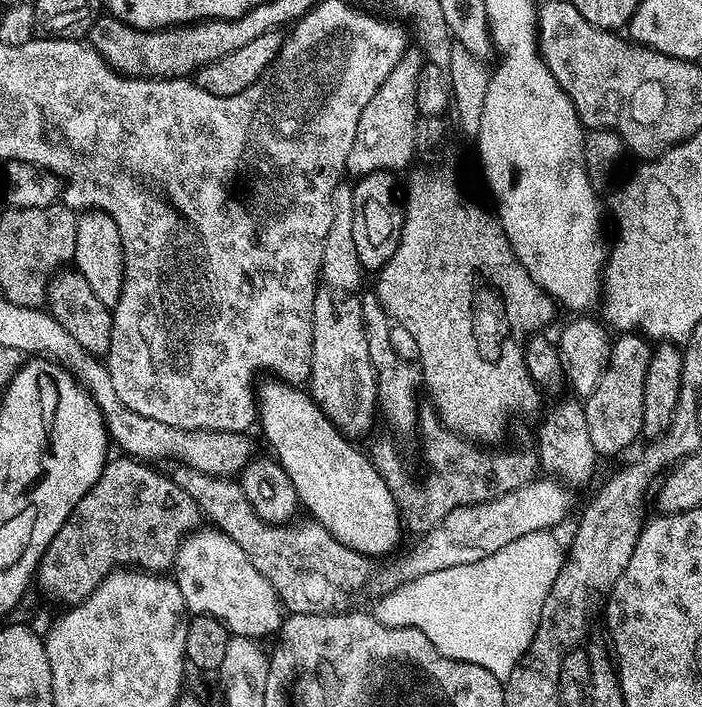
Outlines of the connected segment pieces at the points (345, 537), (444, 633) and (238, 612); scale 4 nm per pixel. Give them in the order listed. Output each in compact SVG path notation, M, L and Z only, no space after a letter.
M269 379L269 384L258 392L258 428L264 431L268 444L272 447L271 455L286 470L290 482L294 482L294 490L298 494L303 511L311 519L330 530L342 546L350 546L363 556L377 558L392 552L400 544L402 521L400 507L396 505L390 486L378 474L372 465L372 457L367 451L359 452L353 441L332 425L326 414L312 401L311 395L303 387L285 384L283 380Z
M552 530L526 534L502 546L502 550L490 554L490 558L482 558L482 562L470 562L470 566L450 566L450 570L422 574L422 578L414 578L414 582L406 582L394 591L381 595L380 601L370 608L370 615L382 622L382 626L422 630L422 634L434 642L434 650L446 658L482 666L494 674L494 678L506 681L530 646L538 618L542 614L542 602L546 602L546 594L550 594L550 586L554 586L554 578L558 578L558 570L562 570L564 565L566 552L562 544L560 548L556 541L556 534Z
M201 527L182 541L176 555L174 579L178 590L182 590L182 598L186 602L189 613L218 618L227 626L231 635L253 638L268 635L269 638L272 638L279 633L282 623L282 605L275 586L266 578L262 578L262 574L258 574L258 570L254 570L250 558L246 558L246 550L242 550L242 546L238 546L238 542L234 542L234 538L230 538L219 528Z

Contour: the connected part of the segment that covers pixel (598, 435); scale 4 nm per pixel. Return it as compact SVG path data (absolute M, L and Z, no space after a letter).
M626 332L611 341L609 362L593 392L583 401L587 429L597 457L616 456L642 436L642 390L646 390L646 366L650 366L653 345L641 333Z

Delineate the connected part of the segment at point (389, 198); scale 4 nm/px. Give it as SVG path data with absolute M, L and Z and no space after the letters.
M375 172L359 177L352 184L352 197L354 198L354 246L358 249L358 262L362 262L365 273L376 274L381 268L394 258L394 250L398 250L402 238L404 225L404 205L401 193L396 193L397 177L390 172Z

